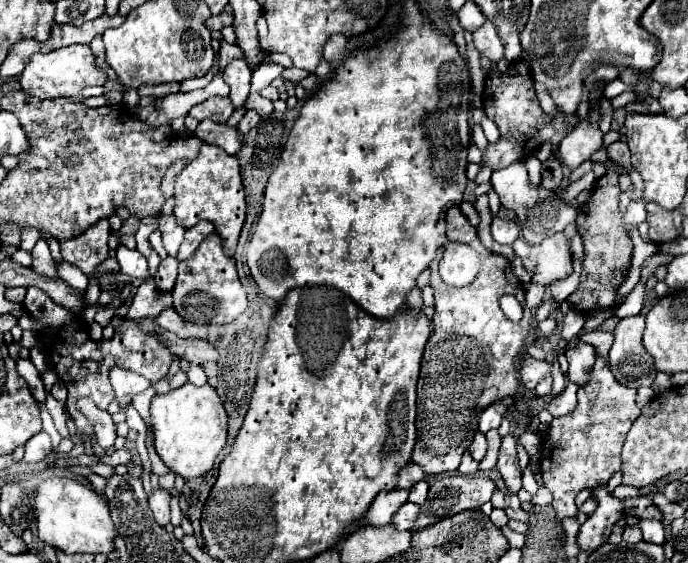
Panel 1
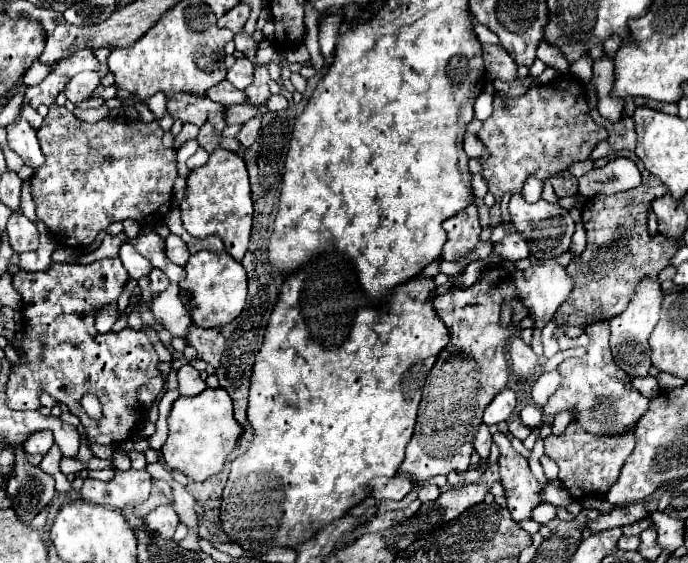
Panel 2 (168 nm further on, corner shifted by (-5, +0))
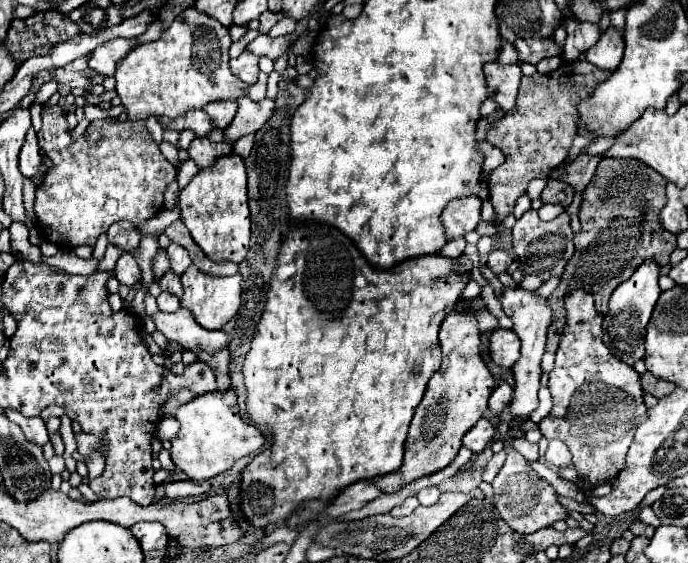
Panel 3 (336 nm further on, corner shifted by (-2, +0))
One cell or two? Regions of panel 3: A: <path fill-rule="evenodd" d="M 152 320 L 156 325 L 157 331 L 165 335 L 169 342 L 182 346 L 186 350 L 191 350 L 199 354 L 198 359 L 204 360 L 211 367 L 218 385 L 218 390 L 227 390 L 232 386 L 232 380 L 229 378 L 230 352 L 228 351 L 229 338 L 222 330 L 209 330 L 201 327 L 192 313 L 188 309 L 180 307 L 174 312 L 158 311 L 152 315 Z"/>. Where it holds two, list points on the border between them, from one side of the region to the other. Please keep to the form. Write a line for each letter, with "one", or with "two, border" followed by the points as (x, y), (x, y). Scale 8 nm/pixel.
A: two, border (226, 347), (213, 352), (202, 349), (198, 353)

